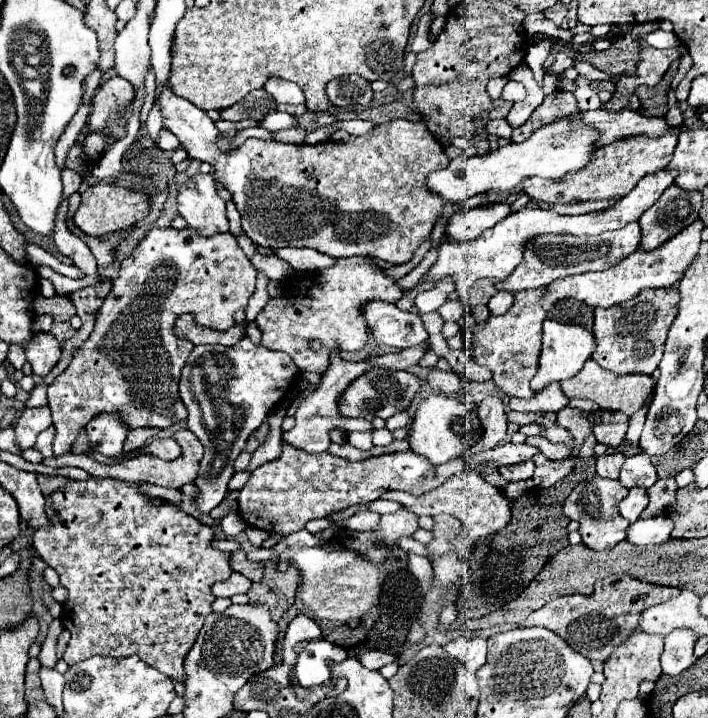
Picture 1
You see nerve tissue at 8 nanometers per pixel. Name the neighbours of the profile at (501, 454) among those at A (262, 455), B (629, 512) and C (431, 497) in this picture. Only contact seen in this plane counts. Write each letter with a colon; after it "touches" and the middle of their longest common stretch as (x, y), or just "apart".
A: touches (270, 460)
B: apart
C: touches (427, 490)

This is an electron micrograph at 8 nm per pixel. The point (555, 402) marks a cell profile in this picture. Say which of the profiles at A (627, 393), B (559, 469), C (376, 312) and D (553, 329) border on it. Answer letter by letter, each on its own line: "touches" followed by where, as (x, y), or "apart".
A: touches (563, 392)
B: apart
C: apart
D: touches (546, 385)

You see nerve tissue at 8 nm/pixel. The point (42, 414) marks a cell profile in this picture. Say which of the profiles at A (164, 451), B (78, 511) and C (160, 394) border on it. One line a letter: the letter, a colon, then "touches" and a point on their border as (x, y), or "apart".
A: apart
B: apart
C: touches (51, 414)

